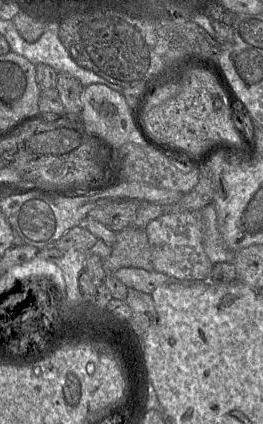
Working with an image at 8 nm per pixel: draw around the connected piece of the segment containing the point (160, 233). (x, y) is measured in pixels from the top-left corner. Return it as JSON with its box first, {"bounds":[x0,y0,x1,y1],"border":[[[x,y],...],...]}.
{"bounds":[145,211,213,281],"border":[[[200,211],[165,213],[150,221],[145,228],[153,269],[179,281],[202,281],[209,276],[213,264],[203,246],[203,220]]]}

